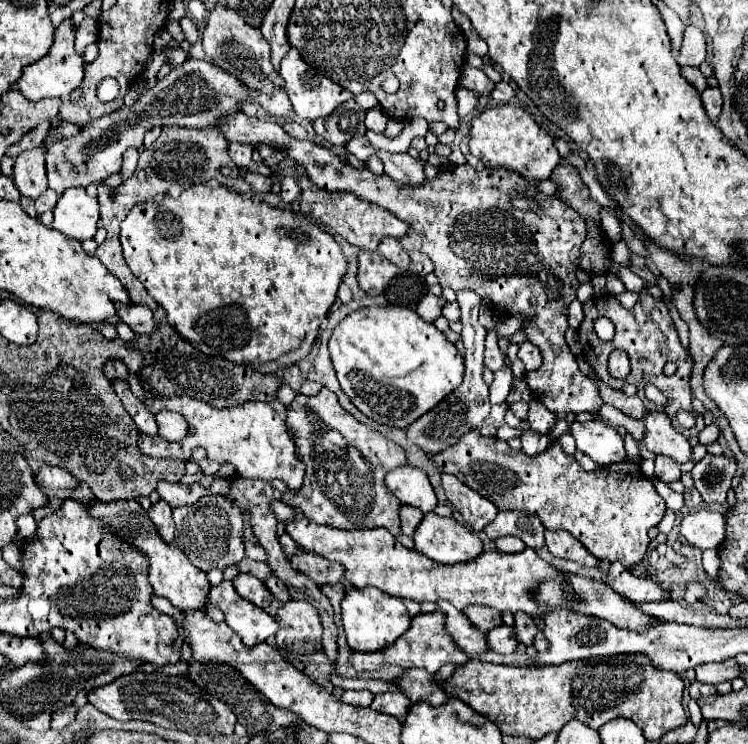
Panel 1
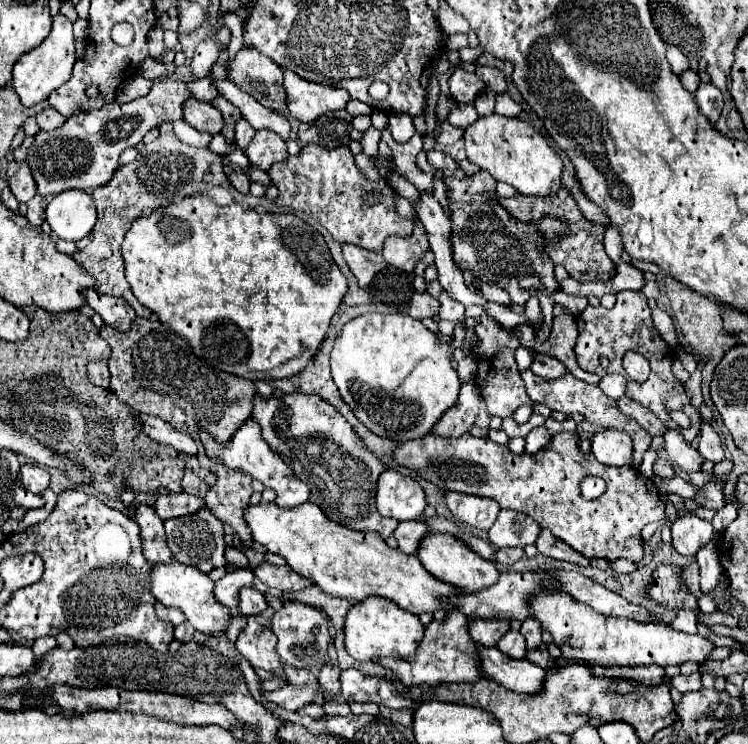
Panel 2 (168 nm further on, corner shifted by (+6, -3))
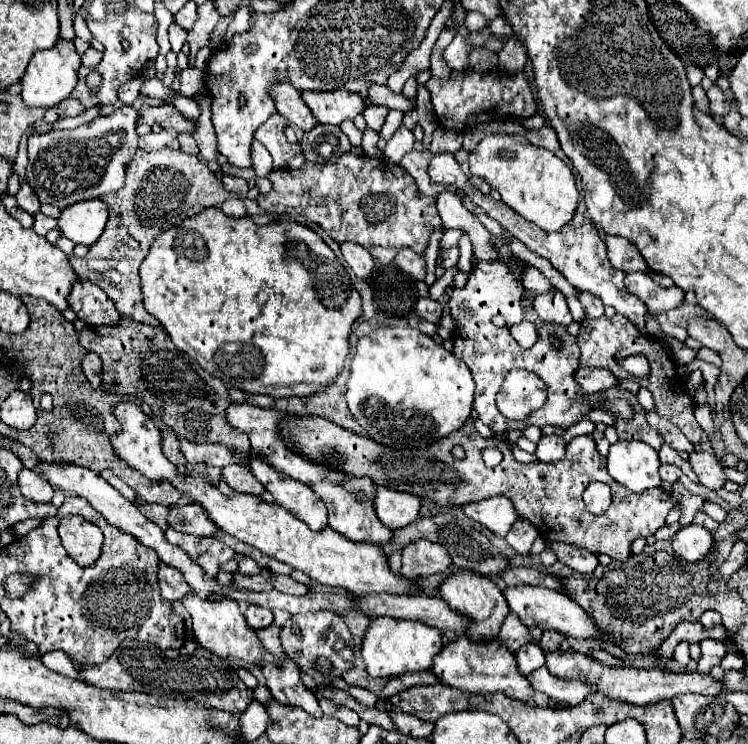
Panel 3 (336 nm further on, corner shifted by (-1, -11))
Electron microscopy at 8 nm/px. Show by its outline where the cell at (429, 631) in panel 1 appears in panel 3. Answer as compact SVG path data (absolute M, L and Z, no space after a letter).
M458 637L458 641L450 643L442 649L442 655L434 659L432 673L446 685L452 685L462 691L500 691L512 699L524 699L542 707L564 707L560 701L546 697L542 691L536 691L526 675L518 671L518 663L514 653L510 653L502 643L466 643L466 639Z

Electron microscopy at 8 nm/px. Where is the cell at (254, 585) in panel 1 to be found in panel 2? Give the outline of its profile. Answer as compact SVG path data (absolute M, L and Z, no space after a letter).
M243 587L239 591L239 597L241 597L239 609L243 615L259 615L267 609L267 601L265 601L263 593L253 589L253 587Z

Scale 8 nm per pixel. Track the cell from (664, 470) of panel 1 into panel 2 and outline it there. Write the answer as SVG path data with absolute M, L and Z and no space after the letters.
M657 459L657 461L655 461L653 473L655 473L657 477L661 477L661 479L673 479L673 477L675 477L675 471L673 471L671 463L665 461L665 459Z

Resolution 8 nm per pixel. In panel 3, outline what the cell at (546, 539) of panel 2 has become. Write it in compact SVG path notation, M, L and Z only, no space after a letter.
M548 543L548 547L558 555L558 561L568 565L570 569L578 573L592 573L598 565L598 559L588 549L582 549L578 545L566 545L566 543Z

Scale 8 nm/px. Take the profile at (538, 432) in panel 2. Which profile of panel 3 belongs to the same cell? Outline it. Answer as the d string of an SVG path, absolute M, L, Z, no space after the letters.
M544 435L538 441L536 457L538 457L538 461L554 463L554 461L560 461L564 457L564 449L566 449L566 443L560 435Z

